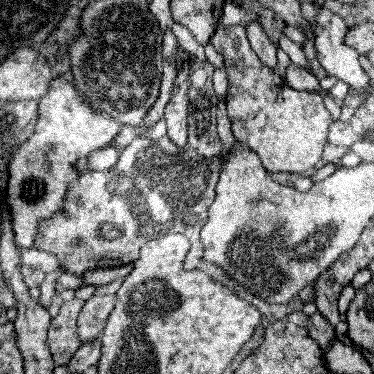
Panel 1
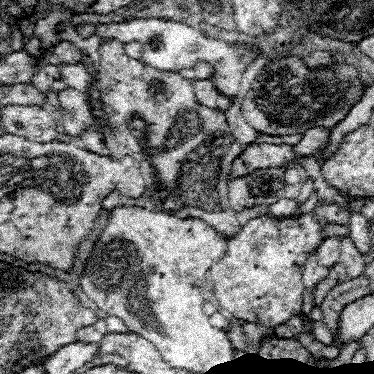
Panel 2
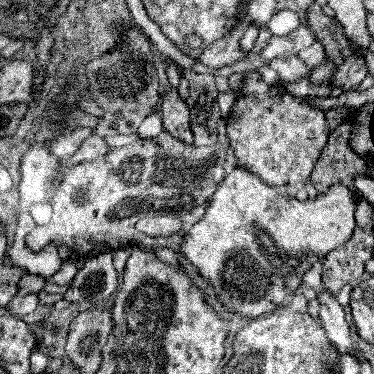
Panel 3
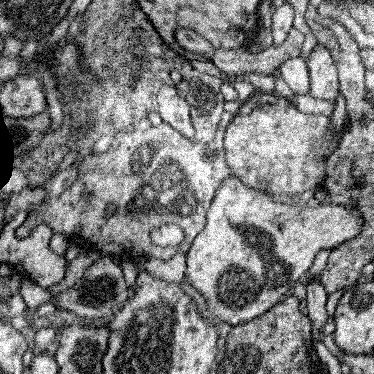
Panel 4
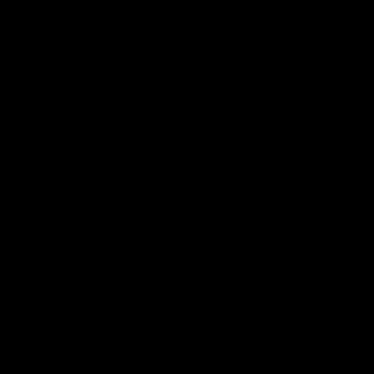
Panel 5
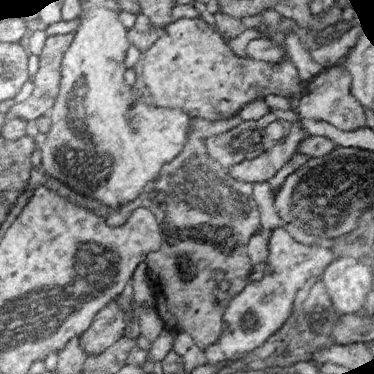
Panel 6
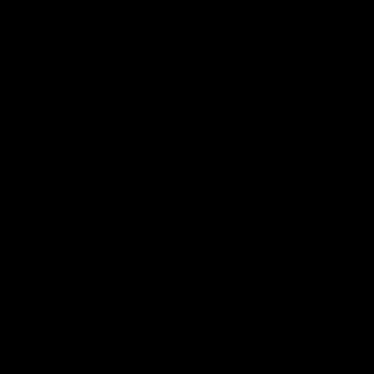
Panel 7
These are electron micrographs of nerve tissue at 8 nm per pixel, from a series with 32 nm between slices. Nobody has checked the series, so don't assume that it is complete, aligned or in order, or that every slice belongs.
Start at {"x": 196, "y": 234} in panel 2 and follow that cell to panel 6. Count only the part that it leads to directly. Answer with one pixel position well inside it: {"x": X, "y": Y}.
{"x": 105, "y": 143}

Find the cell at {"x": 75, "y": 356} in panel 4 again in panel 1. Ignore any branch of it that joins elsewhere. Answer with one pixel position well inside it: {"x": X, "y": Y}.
{"x": 92, "y": 319}

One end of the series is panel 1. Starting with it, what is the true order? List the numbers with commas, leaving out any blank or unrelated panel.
1, 6, 2, 3, 4

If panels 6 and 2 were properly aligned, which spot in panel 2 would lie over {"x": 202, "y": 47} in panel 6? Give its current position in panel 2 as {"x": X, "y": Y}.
{"x": 285, "y": 288}

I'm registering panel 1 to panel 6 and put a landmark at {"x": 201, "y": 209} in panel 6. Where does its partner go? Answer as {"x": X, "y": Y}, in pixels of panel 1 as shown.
{"x": 161, "y": 192}

